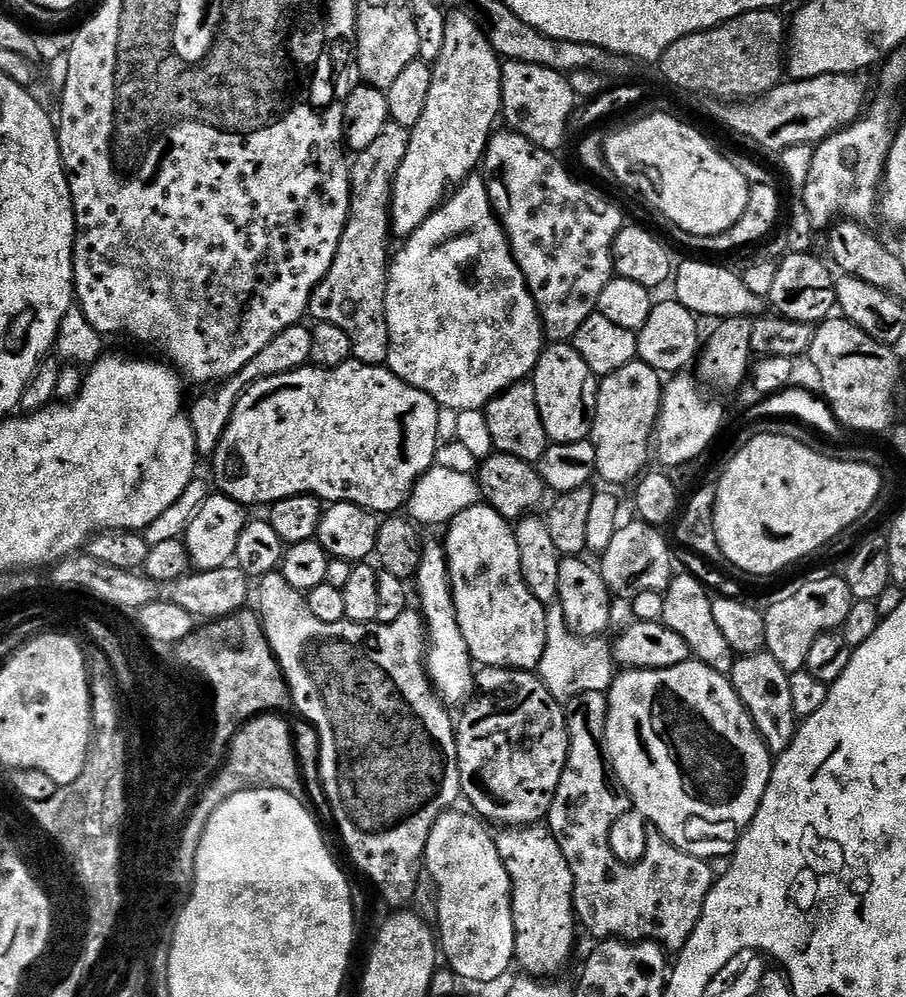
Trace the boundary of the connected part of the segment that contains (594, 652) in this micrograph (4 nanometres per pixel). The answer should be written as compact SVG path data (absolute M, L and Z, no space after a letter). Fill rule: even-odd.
M559 610L548 612L548 637L546 650L538 669L539 679L561 702L575 701L588 696L592 692L607 693L614 679L614 652L611 647L603 644L603 639L584 640L568 629L564 613Z

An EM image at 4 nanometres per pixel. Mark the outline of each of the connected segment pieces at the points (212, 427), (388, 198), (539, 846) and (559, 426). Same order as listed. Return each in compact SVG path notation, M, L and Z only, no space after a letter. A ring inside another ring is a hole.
M303 323L295 324L290 330L284 330L282 334L278 334L278 338L274 338L274 342L270 342L270 346L266 346L266 350L262 350L262 354L258 354L258 358L254 358L254 362L250 362L250 366L246 366L231 380L225 380L219 386L207 391L210 393L202 397L193 408L191 405L190 419L196 435L196 450L201 457L211 457L215 453L221 436L224 435L224 431L228 429L228 424L232 420L236 403L251 384L256 384L259 380L265 380L271 376L309 367L314 350L314 338L312 328L304 327Z
M389 123L374 146L366 146L351 165L352 212L344 227L344 237L336 261L312 296L310 316L313 321L333 324L346 330L352 343L353 357L361 364L384 366L388 363L390 334L384 299L388 293L390 252L388 236L392 227L392 188L396 175L410 150L411 131Z
M525 826L501 831L501 836L495 837L498 854L502 854L502 862L512 879L512 909L516 926L516 960L525 968L532 978L556 978L568 964L572 951L576 948L576 915L577 901L572 895L578 891L576 879L572 877L572 868L568 864L566 854L552 837L551 831L544 826Z
M556 342L545 349L536 364L534 383L538 394L538 410L542 414L542 426L546 430L549 441L553 444L569 444L582 442L592 435L592 425L596 423L596 407L600 398L598 377L592 373L590 366L582 362L582 354L573 348L571 343Z

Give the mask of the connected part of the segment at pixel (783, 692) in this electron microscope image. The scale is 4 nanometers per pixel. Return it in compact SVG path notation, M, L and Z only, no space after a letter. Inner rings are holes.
M768 651L741 656L732 667L730 679L740 701L746 706L754 726L762 734L769 752L787 751L796 738L798 717L790 694L790 673Z

